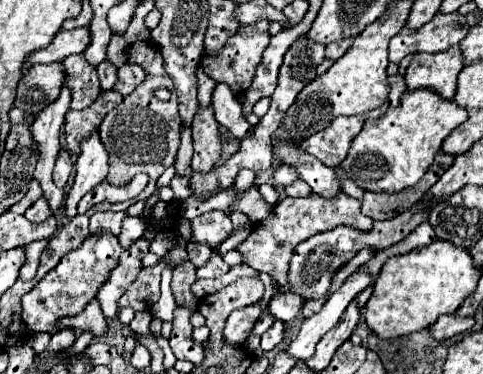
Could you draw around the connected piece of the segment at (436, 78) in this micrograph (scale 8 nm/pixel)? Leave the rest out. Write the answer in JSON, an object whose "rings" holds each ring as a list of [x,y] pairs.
{"rings":[[[453,45],[445,49],[445,53],[417,53],[413,61],[409,63],[405,71],[405,83],[407,91],[417,91],[417,89],[431,89],[435,91],[441,99],[453,99],[455,95],[455,85],[457,85],[457,75],[463,69],[463,59],[461,59],[461,49],[459,45]]]}

